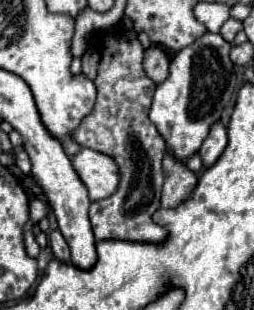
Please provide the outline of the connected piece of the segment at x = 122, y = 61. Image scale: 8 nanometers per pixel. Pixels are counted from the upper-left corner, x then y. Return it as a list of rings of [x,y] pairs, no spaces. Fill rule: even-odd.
[[[116,29],[108,33],[94,33],[92,47],[100,53],[98,75],[94,85],[98,89],[96,105],[90,115],[70,133],[78,145],[86,145],[98,153],[112,157],[120,169],[120,183],[114,195],[94,201],[90,205],[90,221],[96,241],[118,239],[138,243],[164,243],[168,231],[152,221],[152,215],[160,209],[160,191],[164,183],[162,159],[166,143],[148,119],[152,95],[156,83],[144,73],[144,49],[134,29]],[[96,37],[98,47],[96,47]]]

